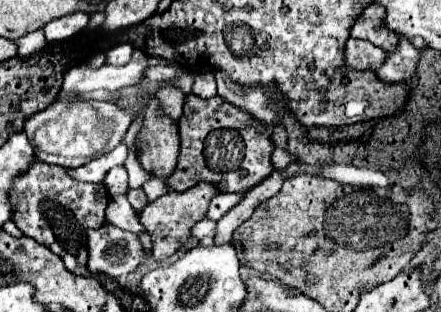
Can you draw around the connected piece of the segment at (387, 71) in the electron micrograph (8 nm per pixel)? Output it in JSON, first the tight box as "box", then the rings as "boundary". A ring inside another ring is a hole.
{"box":[375,37,419,83],"boundary":[[[399,37],[399,45],[395,53],[387,53],[387,61],[375,69],[375,75],[385,83],[405,81],[415,73],[415,65],[419,61],[419,49],[415,49],[405,37]]]}

